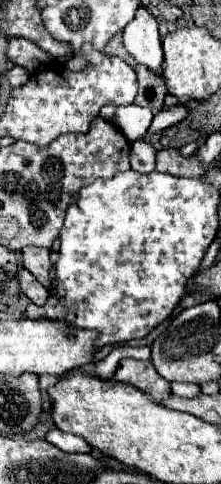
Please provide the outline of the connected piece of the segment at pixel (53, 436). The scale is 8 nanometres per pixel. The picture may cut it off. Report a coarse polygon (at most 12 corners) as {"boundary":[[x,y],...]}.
{"boundary":[[52,428],[46,440],[64,452],[90,452],[84,438]]}

